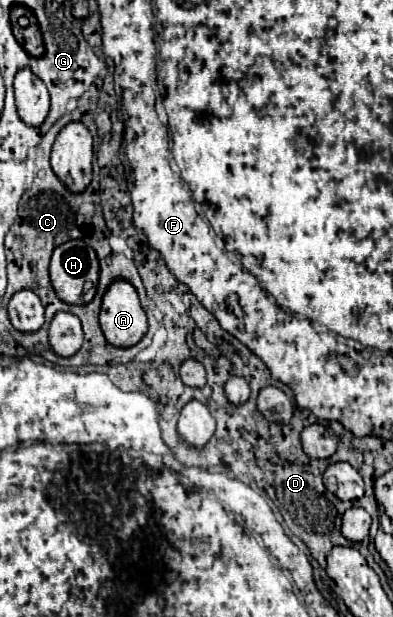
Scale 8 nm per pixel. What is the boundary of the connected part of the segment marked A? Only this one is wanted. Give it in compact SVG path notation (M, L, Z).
M118 279L108 285L100 307L100 327L116 347L136 345L146 335L146 313L132 283Z

